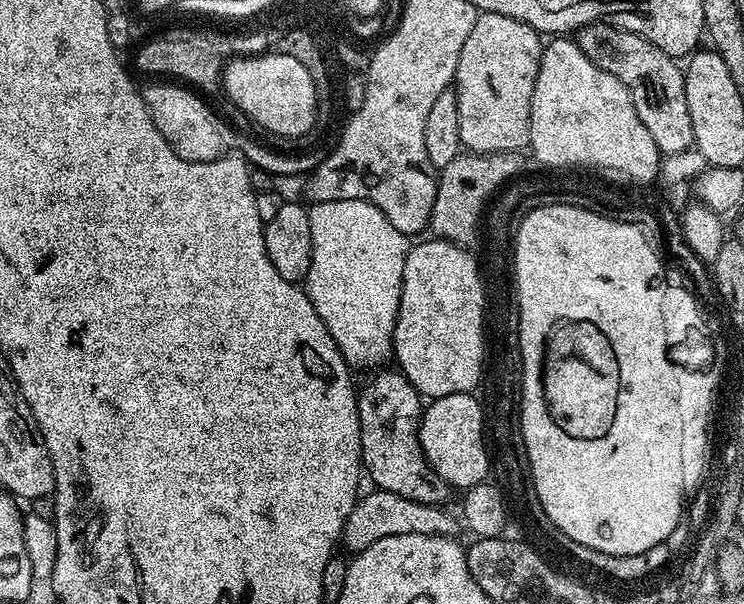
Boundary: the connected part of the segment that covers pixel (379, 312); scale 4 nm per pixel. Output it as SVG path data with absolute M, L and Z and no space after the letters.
M322 200L308 208L308 217L312 257L306 291L310 302L314 302L314 310L318 310L318 318L326 322L328 335L334 338L349 369L372 370L387 365L384 363L393 355L392 339L402 294L402 266L406 266L410 247L409 237L394 230L390 218L386 218L378 206L365 200Z

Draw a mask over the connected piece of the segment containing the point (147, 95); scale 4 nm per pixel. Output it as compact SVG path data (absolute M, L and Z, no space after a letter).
M148 82L142 95L154 118L154 126L170 142L174 154L188 162L214 162L229 155L236 143L237 133L211 108L209 101L199 91L176 82Z

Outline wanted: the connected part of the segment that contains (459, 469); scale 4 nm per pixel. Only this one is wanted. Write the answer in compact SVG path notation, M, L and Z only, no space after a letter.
M471 392L435 397L420 417L420 445L430 466L453 489L467 490L489 479L489 452L484 440L484 412Z

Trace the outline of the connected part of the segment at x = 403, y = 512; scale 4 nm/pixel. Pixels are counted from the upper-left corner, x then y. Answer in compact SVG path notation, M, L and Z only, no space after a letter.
M377 488L371 491L357 499L344 523L341 545L346 546L350 550L349 553L361 552L382 538L398 534L420 533L427 536L455 537L457 530L460 530L459 519L455 519L446 512L447 509L439 505L414 502L413 499L403 498L400 494L391 494L390 491Z

